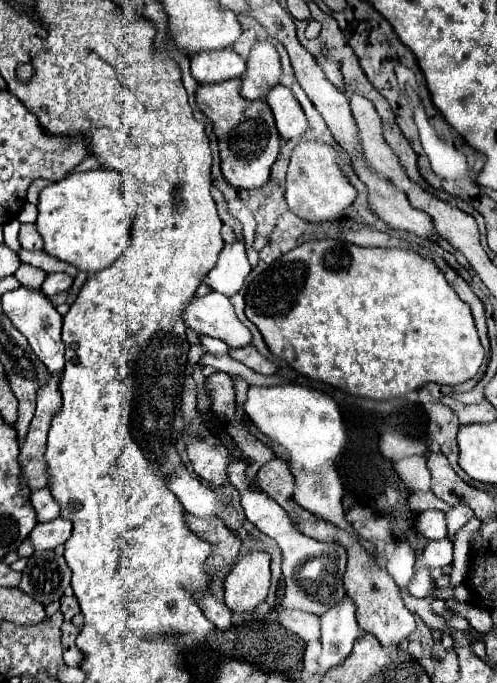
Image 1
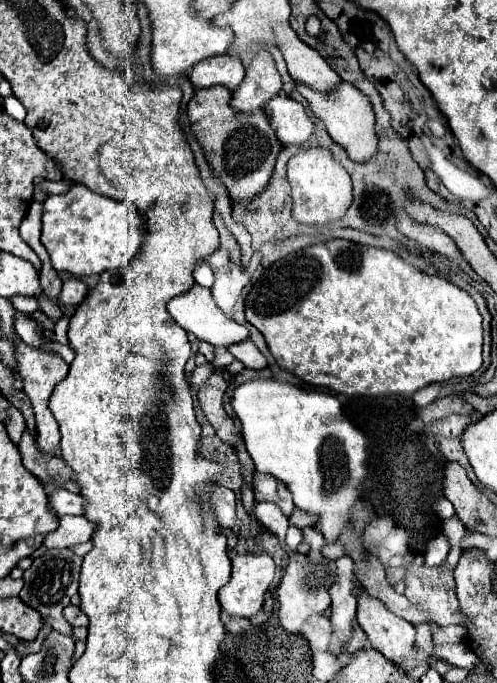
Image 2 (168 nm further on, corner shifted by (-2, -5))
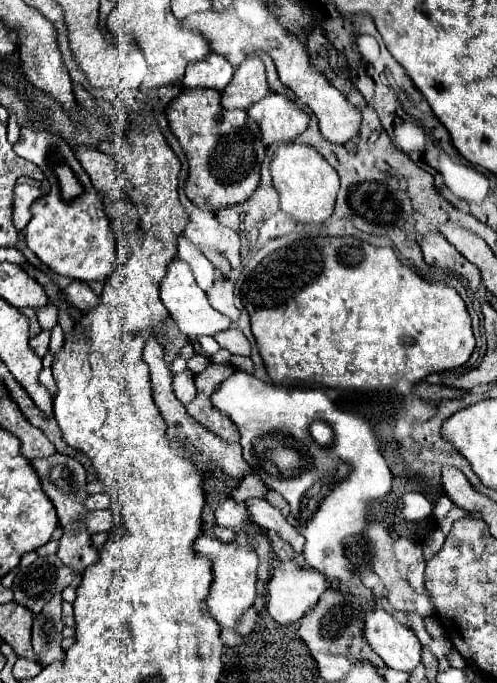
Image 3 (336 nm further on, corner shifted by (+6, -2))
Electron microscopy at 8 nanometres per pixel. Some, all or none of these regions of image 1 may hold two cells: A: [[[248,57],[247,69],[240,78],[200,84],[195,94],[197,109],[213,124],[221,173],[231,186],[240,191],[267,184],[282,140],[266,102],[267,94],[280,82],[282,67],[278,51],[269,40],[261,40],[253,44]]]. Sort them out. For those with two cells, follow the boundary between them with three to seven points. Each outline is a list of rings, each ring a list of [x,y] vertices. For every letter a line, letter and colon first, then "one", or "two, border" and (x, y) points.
A: two, border (240, 76), (239, 92), (244, 97), (252, 100), (257, 98), (265, 99)

